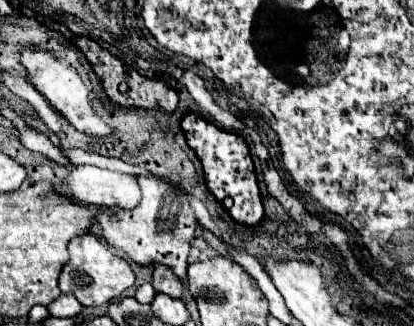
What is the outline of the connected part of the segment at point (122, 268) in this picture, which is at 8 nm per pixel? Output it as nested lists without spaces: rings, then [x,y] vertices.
[[[91,233],[83,235],[83,237],[75,237],[69,243],[69,255],[71,255],[71,259],[59,277],[59,289],[61,289],[61,293],[75,293],[75,297],[79,299],[79,303],[83,307],[109,303],[135,283],[135,273],[133,273],[131,265],[123,257],[115,255],[107,245],[103,245]]]

